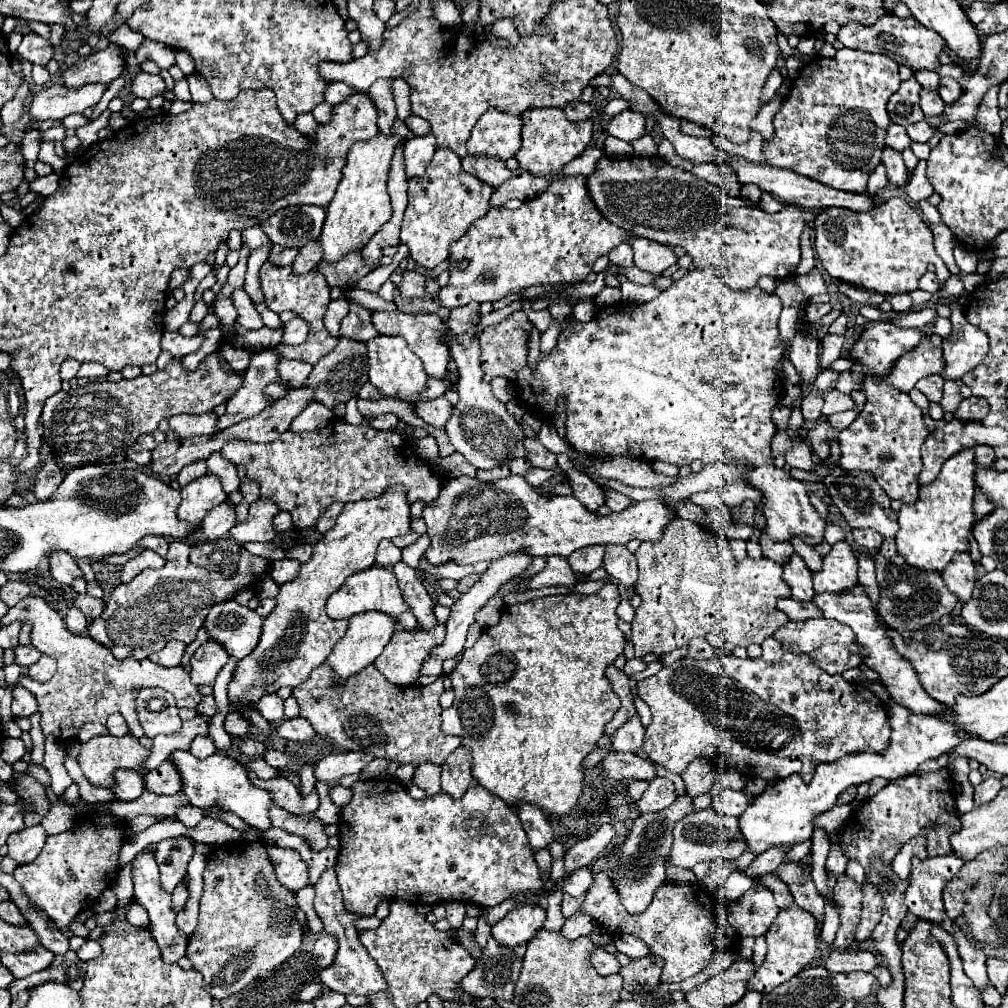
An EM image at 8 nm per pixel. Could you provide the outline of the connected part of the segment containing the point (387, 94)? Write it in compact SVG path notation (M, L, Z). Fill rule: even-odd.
M381 78L377 82L373 82L373 86L369 88L369 94L373 96L377 110L379 110L379 130L389 136L393 134L393 122L397 118L395 114L395 102L393 102L393 78Z

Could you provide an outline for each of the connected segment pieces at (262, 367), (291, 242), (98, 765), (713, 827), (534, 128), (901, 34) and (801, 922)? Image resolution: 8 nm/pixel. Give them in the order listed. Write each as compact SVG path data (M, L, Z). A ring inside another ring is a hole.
M259 350L251 352L251 362L247 372L243 374L243 386L235 392L235 396L227 402L227 412L219 418L217 430L233 426L245 418L257 416L261 410L267 408L267 400L263 388L269 380L279 378L277 374L277 360L279 356L273 350Z
M289 206L275 212L261 224L261 230L273 244L285 248L301 248L321 236L325 210L319 206Z
M95 736L81 744L77 762L85 778L93 786L115 786L113 772L119 768L143 772L143 764L149 758L149 750L139 744L135 736Z
M705 808L685 816L673 828L673 848L669 852L669 866L693 868L697 862L703 860L737 860L745 850L745 842L741 840L741 832L737 826L737 818L721 816L713 812L713 808Z
M535 108L523 112L523 146L517 152L517 162L521 168L537 174L537 176L547 176L551 172L561 170L567 162L577 158L587 142L591 140L591 120L585 122L569 122L563 114L561 108Z
M895 14L881 16L873 26L863 26L863 24L853 24L853 22L845 24L839 30L837 40L849 48L887 54L897 64L905 64L913 70L933 70L933 72L937 72L941 68L939 54L945 50L945 40L941 40L941 36L937 36L937 32L921 26L913 16L903 20L903 18L897 18Z
M789 906L787 910L781 910L777 920L771 924L771 928L767 930L765 938L767 938L767 958L765 962L755 968L753 978L747 982L749 990L767 994L771 992L775 986L783 984L785 980L789 980L791 976L795 976L801 968L805 968L807 964L811 964L811 960L817 954L817 934L815 934L817 922L813 916L809 916L809 912L805 912L803 908L797 906Z

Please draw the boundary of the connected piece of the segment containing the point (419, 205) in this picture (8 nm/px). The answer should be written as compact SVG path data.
M439 148L421 178L409 180L409 204L401 222L401 242L409 246L411 258L423 268L433 270L437 264L449 258L449 248L457 242L465 230L481 216L489 212L489 198L493 188L477 180L461 168L461 160Z

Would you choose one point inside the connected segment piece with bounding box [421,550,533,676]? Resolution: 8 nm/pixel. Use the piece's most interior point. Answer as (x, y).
(505, 569)

